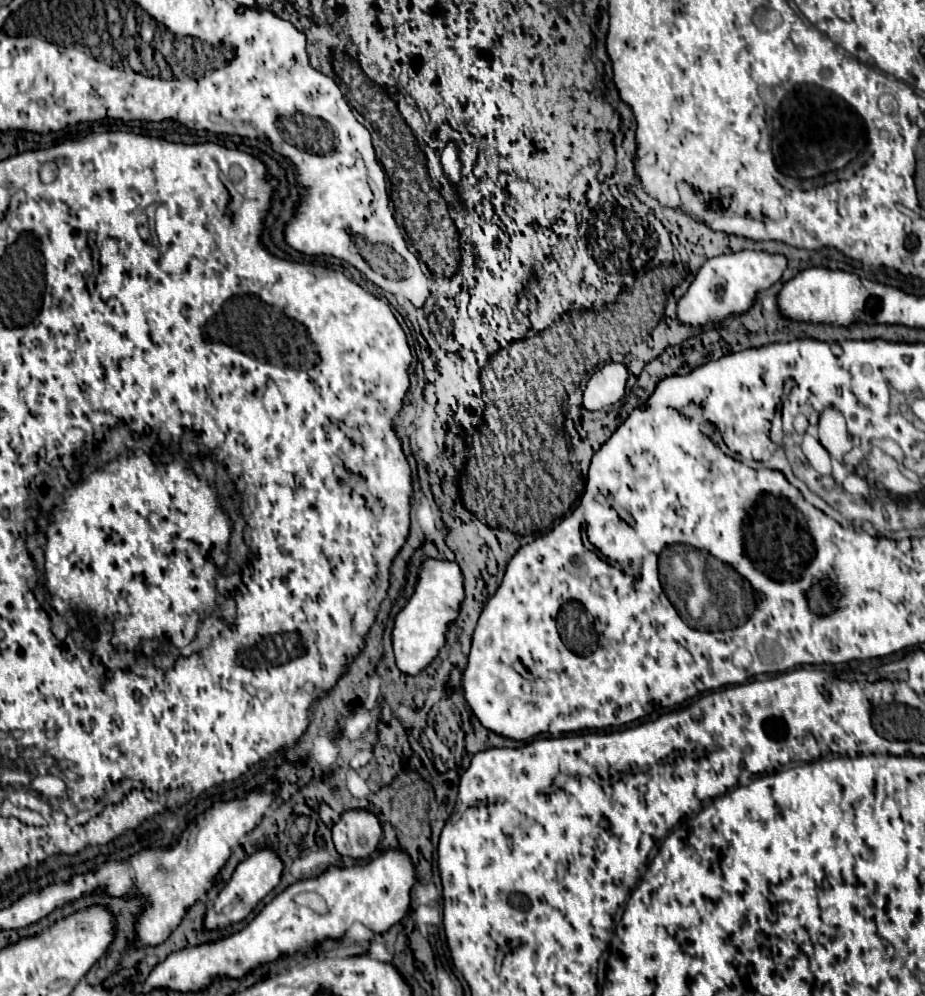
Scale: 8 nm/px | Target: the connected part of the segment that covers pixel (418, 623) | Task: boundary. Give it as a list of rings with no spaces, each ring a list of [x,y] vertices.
[[[426,560],[422,564],[416,592],[410,598],[408,606],[396,616],[392,632],[396,664],[404,674],[414,676],[422,672],[438,656],[438,652],[446,644],[448,624],[458,618],[458,606],[462,604],[462,598],[464,598],[464,582],[462,582],[462,570],[456,562]]]

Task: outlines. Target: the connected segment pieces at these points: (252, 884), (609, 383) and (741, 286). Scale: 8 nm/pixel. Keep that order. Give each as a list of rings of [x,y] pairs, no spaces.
[[[260,850],[250,858],[246,858],[244,862],[240,862],[230,882],[220,890],[218,898],[214,900],[214,906],[206,912],[204,930],[220,930],[230,924],[242,922],[256,908],[256,904],[280,882],[280,874],[282,874],[282,860],[272,850]]]
[[[610,362],[604,364],[588,382],[584,392],[584,408],[600,410],[604,406],[616,404],[626,392],[626,380],[630,376],[628,364]]]
[[[742,250],[728,256],[716,256],[704,262],[694,276],[686,294],[678,298],[676,318],[682,326],[716,326],[722,324],[730,314],[744,314],[752,308],[756,294],[770,288],[780,280],[786,268],[786,258],[780,254],[766,254],[754,250]]]

